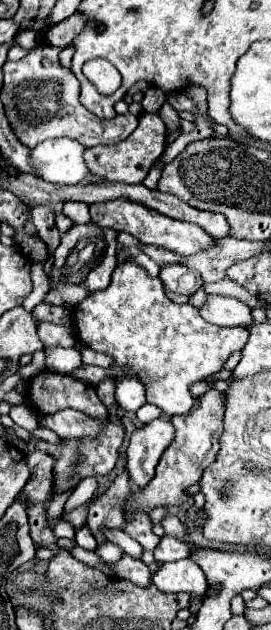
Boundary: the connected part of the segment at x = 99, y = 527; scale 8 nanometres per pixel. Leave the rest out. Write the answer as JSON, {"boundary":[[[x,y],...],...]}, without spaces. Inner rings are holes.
{"boundary":[[[123,473],[111,483],[107,493],[103,497],[97,497],[97,501],[91,505],[87,527],[91,529],[97,545],[107,543],[107,537],[105,537],[107,529],[123,529],[125,509],[121,503],[129,493],[131,493],[131,483],[129,483],[127,473]]]}

